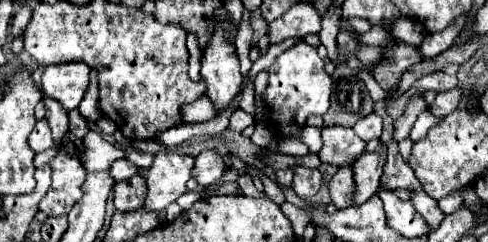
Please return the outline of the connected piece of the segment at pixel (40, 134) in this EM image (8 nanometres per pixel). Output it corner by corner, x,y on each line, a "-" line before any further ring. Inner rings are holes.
40,119
36,123
36,129
32,131
30,135
30,145
32,145
32,151
34,153
40,153
40,151
46,151
52,147
52,135
50,135
50,127
48,127
48,121
46,119

